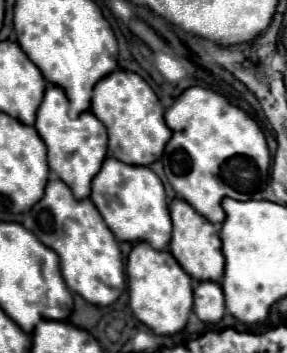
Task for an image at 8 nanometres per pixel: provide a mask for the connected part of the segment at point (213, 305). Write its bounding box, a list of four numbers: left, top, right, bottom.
[193,282,225,322]

